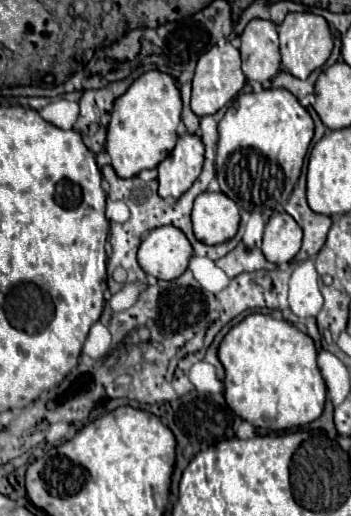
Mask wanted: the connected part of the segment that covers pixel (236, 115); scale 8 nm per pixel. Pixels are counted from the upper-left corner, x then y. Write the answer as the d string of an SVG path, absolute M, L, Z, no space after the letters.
M264 89L260 93L244 93L232 101L226 115L218 123L218 153L216 153L216 179L236 203L256 203L256 211L276 211L286 205L290 193L300 177L308 145L314 135L314 123L310 113L298 103L298 99L286 89Z

